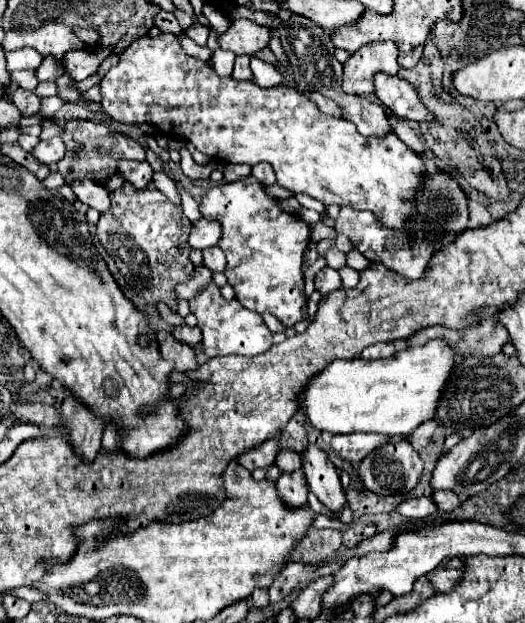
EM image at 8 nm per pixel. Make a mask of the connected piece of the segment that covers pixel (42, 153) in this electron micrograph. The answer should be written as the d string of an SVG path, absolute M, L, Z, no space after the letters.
M55 136L55 138L51 138L51 140L41 140L41 142L31 150L31 154L33 154L39 162L51 166L51 164L57 164L57 162L65 156L65 144L61 142L59 136Z

